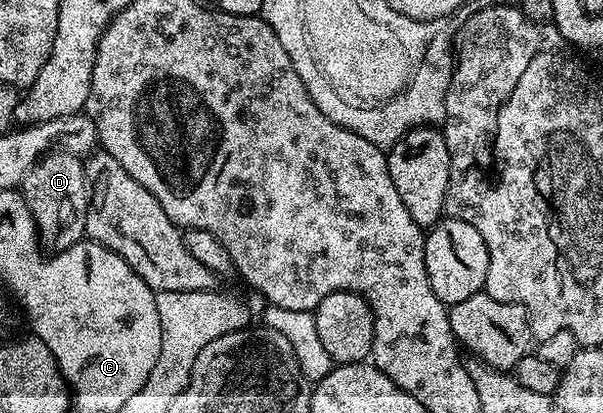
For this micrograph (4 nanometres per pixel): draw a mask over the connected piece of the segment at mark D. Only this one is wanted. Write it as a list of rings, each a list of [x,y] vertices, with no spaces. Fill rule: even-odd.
[[[51,151],[48,155],[42,155],[27,173],[19,190],[25,197],[25,204],[31,209],[40,246],[46,252],[65,251],[86,238],[89,180],[85,177],[82,156],[66,151]]]

